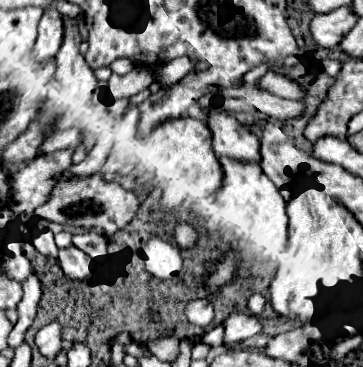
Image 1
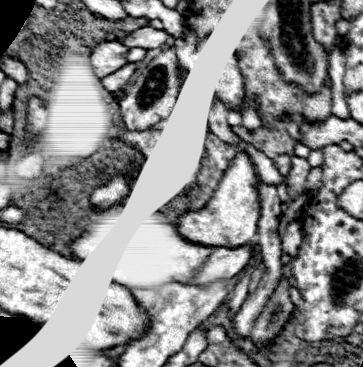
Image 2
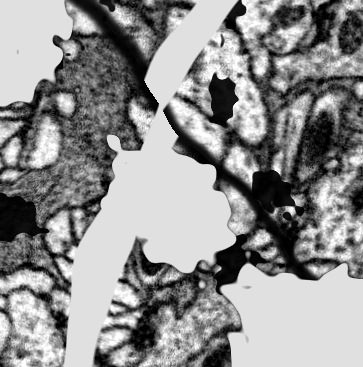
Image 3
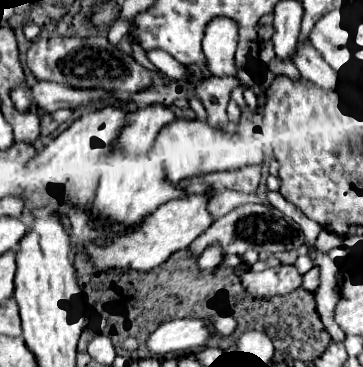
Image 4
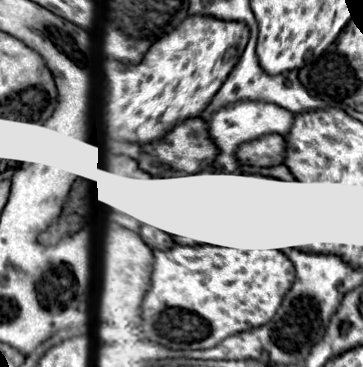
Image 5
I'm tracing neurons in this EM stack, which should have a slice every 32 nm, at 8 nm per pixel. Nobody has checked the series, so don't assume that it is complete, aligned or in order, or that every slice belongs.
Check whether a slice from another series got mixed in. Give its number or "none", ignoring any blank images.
5

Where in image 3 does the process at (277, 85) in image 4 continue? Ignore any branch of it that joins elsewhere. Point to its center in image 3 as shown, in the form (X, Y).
(168, 343)

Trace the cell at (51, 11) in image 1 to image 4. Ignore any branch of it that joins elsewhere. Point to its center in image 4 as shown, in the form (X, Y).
(312, 66)

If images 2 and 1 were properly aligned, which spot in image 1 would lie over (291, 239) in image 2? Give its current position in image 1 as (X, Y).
(184, 66)

